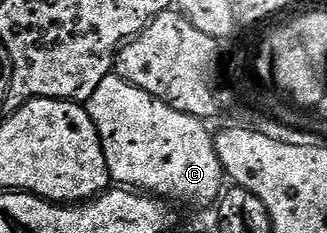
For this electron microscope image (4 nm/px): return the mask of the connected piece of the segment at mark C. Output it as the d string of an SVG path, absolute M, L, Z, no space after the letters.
M111 74L103 78L103 82L99 82L95 94L91 94L87 102L87 107L97 127L103 154L107 158L109 179L114 185L128 186L130 189L159 196L178 205L212 205L222 195L223 169L217 153L217 141L214 133L209 133L210 125L206 121L200 120L198 116L183 114L179 110L171 110L171 106L147 94L147 90L139 90L139 86L128 84L116 74Z

